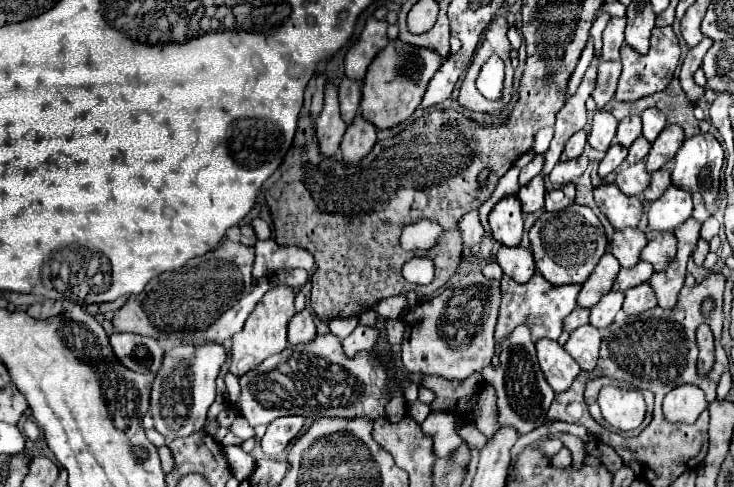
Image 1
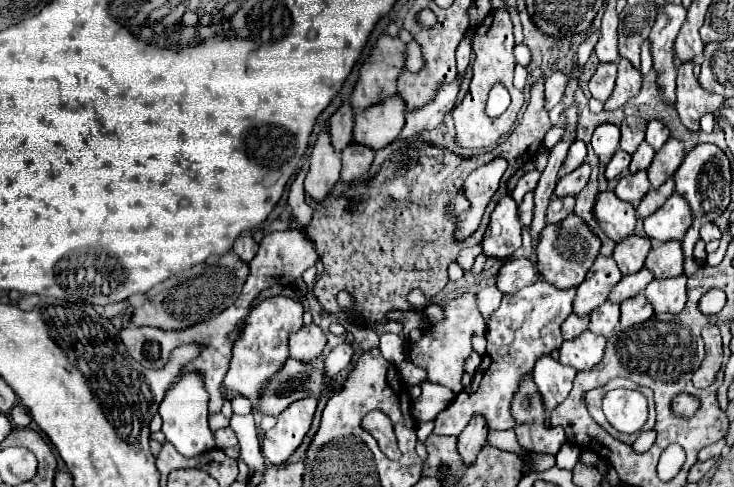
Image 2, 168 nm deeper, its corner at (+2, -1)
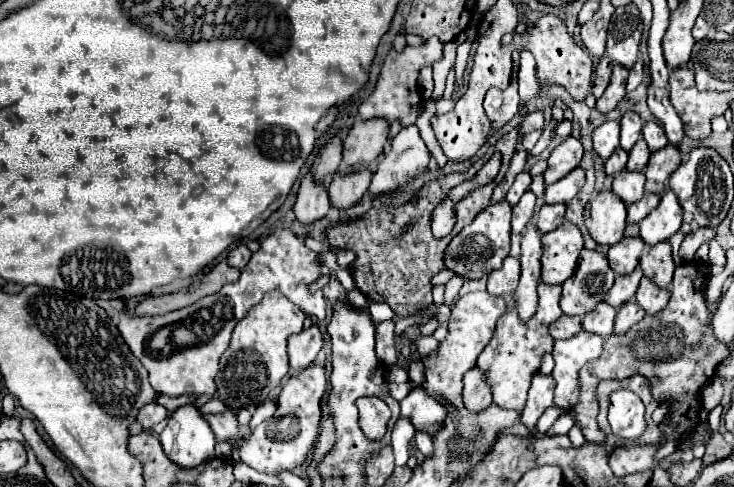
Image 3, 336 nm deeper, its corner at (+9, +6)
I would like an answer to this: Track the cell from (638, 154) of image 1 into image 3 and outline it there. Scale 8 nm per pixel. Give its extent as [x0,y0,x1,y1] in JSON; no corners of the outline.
[626,138,650,170]

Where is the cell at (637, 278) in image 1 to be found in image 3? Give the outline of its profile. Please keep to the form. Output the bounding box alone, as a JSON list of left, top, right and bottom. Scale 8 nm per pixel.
[604,266,644,308]

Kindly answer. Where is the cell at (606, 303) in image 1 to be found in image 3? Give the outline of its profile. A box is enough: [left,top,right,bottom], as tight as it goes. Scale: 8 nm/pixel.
[582,302,616,338]

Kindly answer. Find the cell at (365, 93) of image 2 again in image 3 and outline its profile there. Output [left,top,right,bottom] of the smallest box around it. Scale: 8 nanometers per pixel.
[358,38,442,126]

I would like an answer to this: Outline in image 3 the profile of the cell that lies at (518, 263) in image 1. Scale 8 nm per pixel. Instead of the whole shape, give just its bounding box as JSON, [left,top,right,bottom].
[488,256,520,296]

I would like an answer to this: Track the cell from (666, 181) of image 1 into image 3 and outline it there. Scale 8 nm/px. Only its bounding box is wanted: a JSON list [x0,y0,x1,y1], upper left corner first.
[628,192,662,222]

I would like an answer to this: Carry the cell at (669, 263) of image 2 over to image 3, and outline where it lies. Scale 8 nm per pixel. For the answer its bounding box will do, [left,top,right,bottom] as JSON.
[640,242,674,288]

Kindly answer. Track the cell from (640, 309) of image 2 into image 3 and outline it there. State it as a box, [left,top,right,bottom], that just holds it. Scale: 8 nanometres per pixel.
[614,300,646,334]

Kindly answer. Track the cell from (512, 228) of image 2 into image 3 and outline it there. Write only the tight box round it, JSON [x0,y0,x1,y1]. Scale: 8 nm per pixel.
[444,200,510,278]

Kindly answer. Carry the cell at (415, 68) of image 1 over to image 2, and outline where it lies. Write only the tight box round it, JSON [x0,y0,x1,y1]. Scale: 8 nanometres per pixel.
[353,95,405,151]

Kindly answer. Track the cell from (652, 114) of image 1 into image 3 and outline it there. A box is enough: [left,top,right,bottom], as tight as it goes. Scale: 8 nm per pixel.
[642,122,668,152]

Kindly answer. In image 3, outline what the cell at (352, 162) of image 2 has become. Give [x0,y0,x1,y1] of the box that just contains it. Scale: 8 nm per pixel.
[328,172,370,208]

